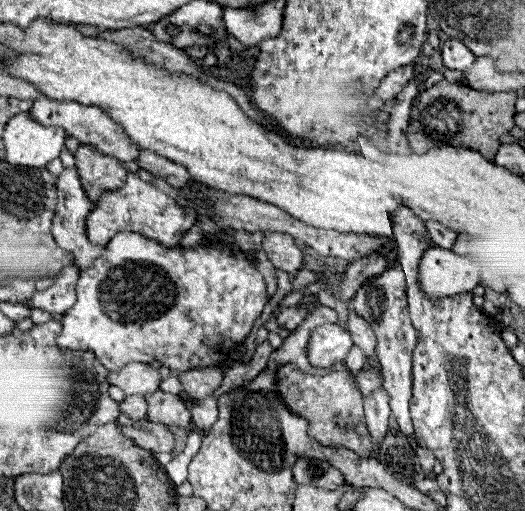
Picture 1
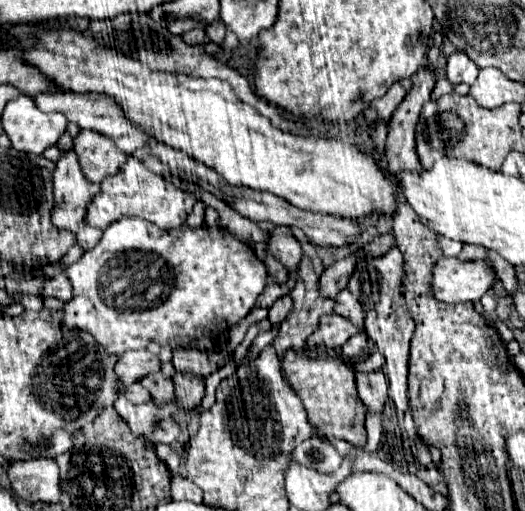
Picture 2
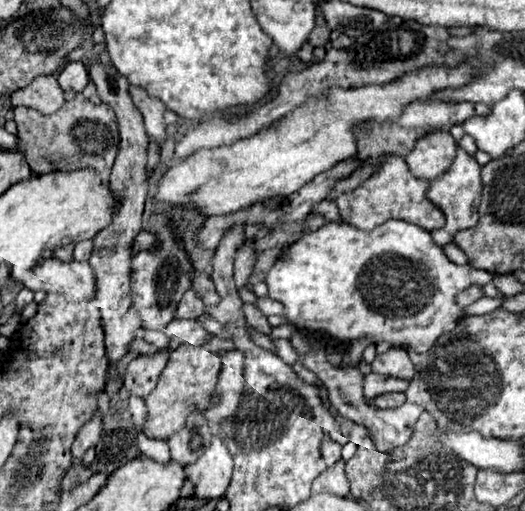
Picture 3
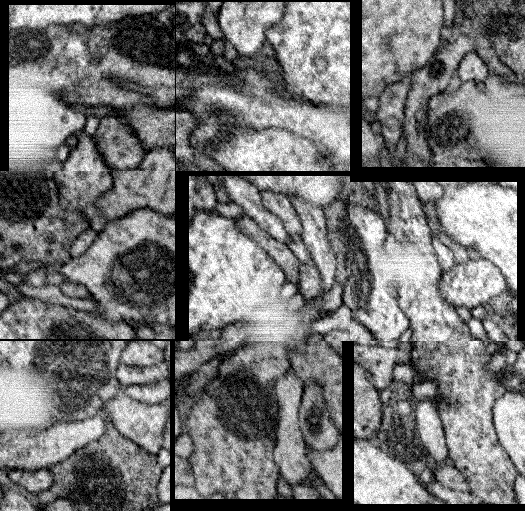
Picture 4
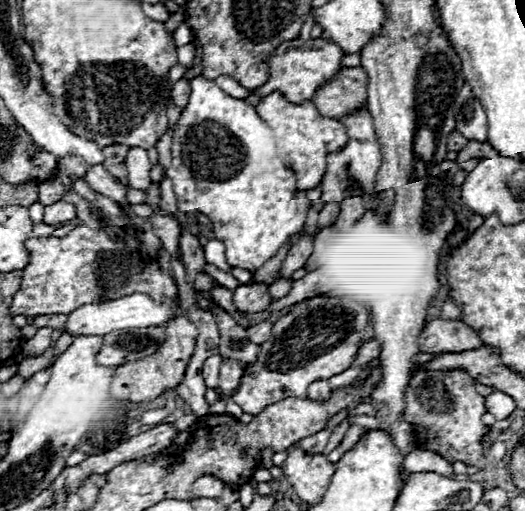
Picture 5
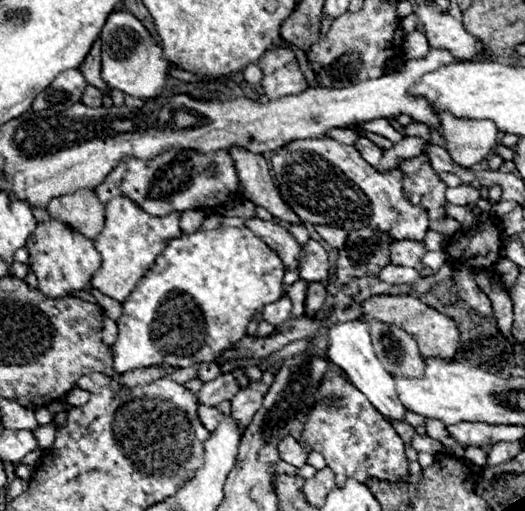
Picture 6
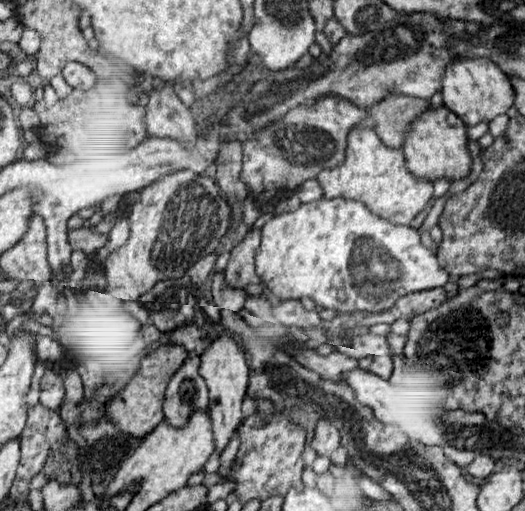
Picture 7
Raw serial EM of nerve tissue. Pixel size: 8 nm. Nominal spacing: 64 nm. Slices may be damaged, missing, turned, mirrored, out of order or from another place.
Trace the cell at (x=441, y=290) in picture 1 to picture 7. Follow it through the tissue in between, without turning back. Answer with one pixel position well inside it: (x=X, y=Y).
(x=25, y=264)

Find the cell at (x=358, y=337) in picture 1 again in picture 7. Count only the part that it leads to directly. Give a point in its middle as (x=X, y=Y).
(x=199, y=273)

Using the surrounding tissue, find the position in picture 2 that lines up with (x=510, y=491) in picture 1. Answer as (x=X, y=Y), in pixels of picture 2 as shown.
(x=514, y=502)

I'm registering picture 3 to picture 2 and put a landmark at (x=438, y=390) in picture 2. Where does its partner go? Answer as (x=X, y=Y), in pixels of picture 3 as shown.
(x=76, y=384)

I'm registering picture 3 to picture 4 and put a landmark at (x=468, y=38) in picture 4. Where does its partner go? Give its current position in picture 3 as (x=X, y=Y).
(x=77, y=48)

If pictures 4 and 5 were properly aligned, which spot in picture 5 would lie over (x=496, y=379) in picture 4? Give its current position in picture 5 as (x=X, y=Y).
(x=201, y=496)

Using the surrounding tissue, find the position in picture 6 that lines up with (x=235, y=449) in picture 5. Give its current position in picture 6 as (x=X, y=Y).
(x=469, y=231)

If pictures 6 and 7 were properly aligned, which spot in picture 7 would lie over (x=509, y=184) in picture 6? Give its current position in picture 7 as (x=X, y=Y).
(x=5, y=318)

